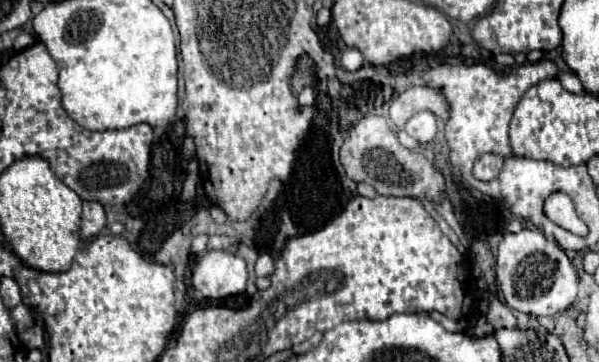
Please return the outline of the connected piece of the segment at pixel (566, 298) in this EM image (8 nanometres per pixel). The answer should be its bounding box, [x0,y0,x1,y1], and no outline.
[497,229,579,317]

